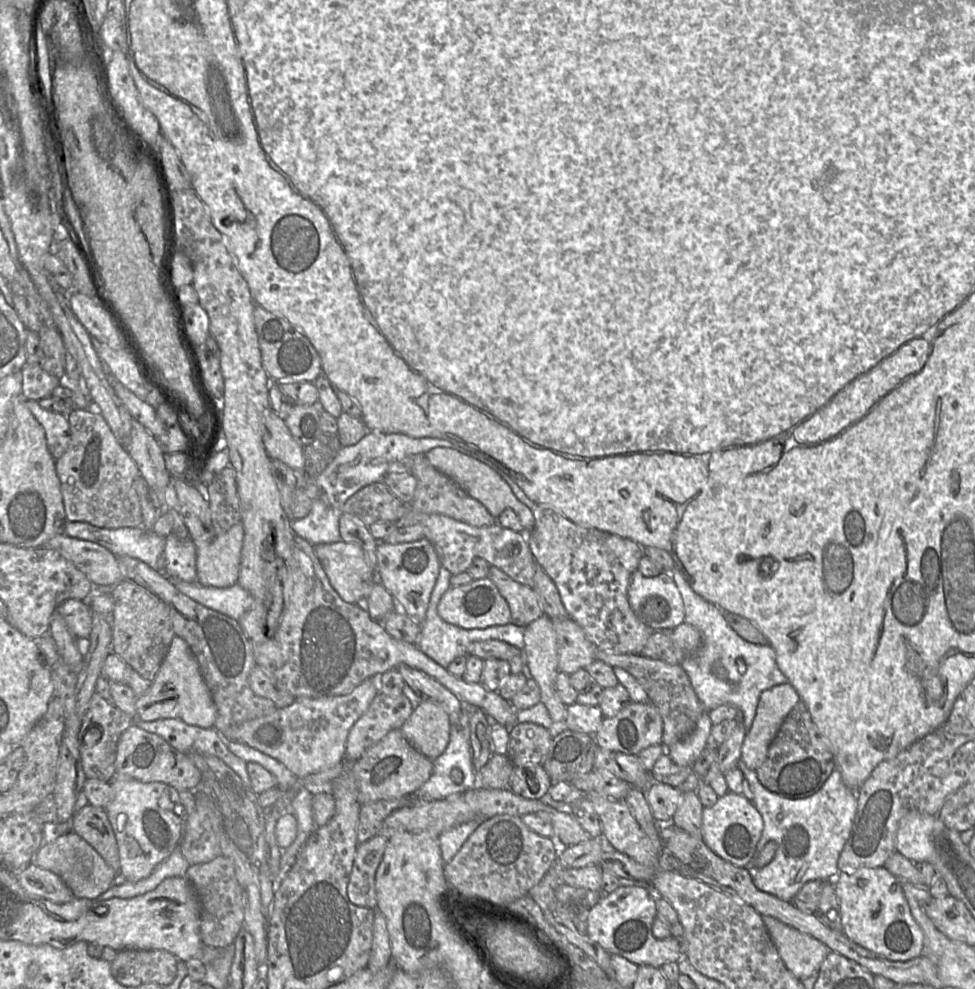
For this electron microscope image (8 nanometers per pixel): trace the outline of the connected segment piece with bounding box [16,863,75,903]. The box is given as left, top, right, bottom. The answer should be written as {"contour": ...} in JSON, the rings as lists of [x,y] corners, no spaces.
{"contour":[[[34,863],[18,871],[16,877],[21,888],[30,895],[54,903],[67,903],[75,898],[70,888],[57,874]]]}

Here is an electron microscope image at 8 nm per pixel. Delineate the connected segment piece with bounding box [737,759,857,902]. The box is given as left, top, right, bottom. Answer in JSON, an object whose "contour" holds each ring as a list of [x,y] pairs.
{"contour":[[[739,759],[741,770],[753,792],[752,803],[764,822],[755,856],[769,841],[777,844],[773,859],[764,867],[755,867],[755,858],[744,868],[752,876],[756,888],[790,902],[801,887],[812,880],[833,880],[839,874],[838,858],[847,841],[857,810],[857,794],[848,788],[840,771],[834,769],[823,786],[813,795],[803,799],[789,799],[765,788],[755,771]]]}

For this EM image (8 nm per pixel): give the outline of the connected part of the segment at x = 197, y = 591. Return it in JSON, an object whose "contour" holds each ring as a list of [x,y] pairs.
{"contour":[[[169,579],[179,591],[191,599],[235,620],[239,620],[254,602],[252,595],[237,583],[228,588],[216,588],[204,586],[198,581]]]}

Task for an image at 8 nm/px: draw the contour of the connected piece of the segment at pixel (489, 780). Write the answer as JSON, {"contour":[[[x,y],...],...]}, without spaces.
{"contour":[[[493,753],[488,762],[477,771],[477,787],[509,788],[513,772],[514,766],[506,755]]]}

